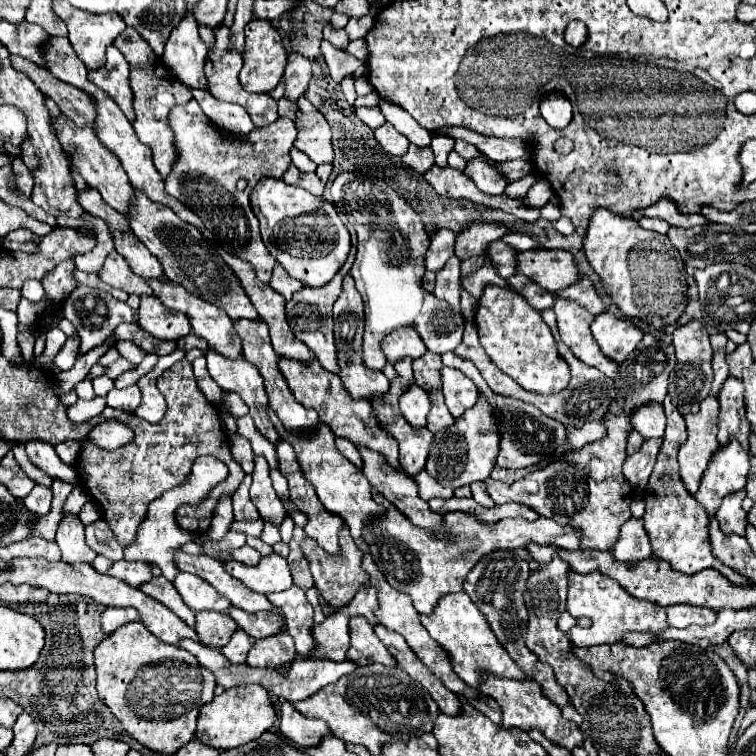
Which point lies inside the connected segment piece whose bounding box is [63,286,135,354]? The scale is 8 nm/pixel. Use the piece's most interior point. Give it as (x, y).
(95, 314)

